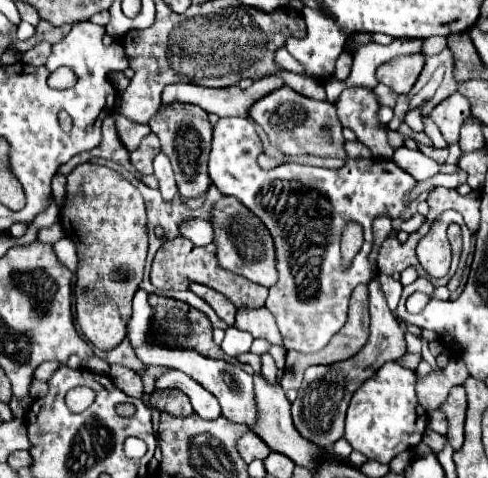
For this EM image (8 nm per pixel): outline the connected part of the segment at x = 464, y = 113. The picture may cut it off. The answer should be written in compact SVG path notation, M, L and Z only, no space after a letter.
M453 93L445 101L441 101L433 111L431 111L431 121L441 129L445 141L449 145L455 145L459 141L459 127L461 123L471 117L469 101L461 93Z

